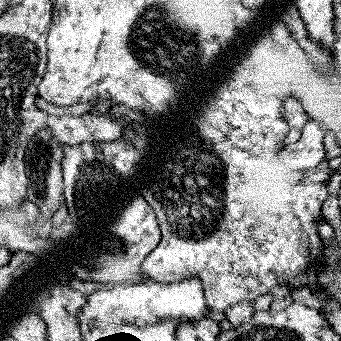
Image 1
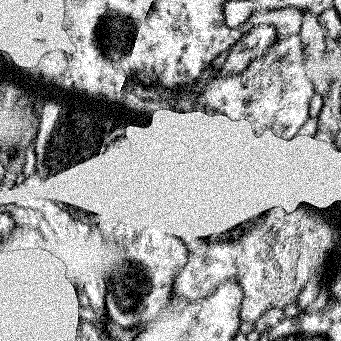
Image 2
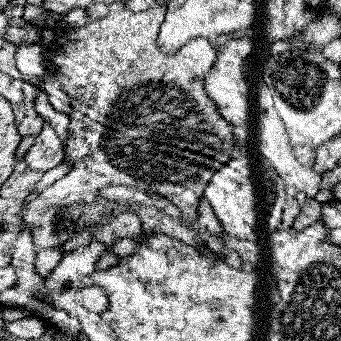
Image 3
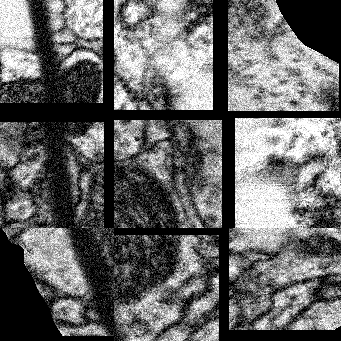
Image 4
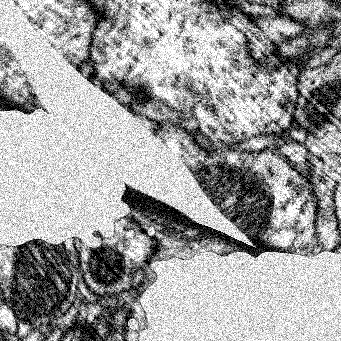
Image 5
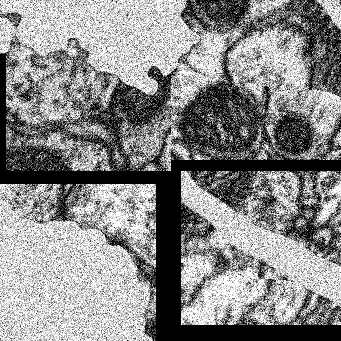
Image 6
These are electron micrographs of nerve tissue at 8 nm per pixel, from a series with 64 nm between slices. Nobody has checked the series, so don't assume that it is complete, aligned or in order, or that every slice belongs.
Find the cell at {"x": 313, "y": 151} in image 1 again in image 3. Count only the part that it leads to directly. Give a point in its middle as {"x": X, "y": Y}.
{"x": 45, "y": 154}

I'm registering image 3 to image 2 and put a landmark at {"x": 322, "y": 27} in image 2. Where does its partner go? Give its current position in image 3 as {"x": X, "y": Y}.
{"x": 9, "y": 254}

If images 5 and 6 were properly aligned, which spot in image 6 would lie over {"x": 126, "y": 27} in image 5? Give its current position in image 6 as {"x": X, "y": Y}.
{"x": 91, "y": 189}

